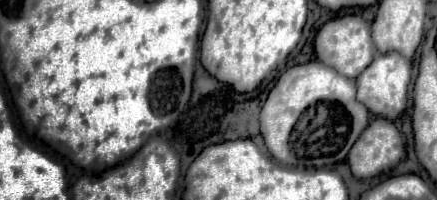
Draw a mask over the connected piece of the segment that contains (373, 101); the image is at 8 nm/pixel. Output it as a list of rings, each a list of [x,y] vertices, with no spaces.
[[[397,51],[379,53],[371,61],[371,65],[365,67],[365,71],[357,77],[357,99],[373,115],[387,115],[387,119],[395,119],[405,111],[409,81],[411,81],[411,61],[409,59],[405,59]]]

